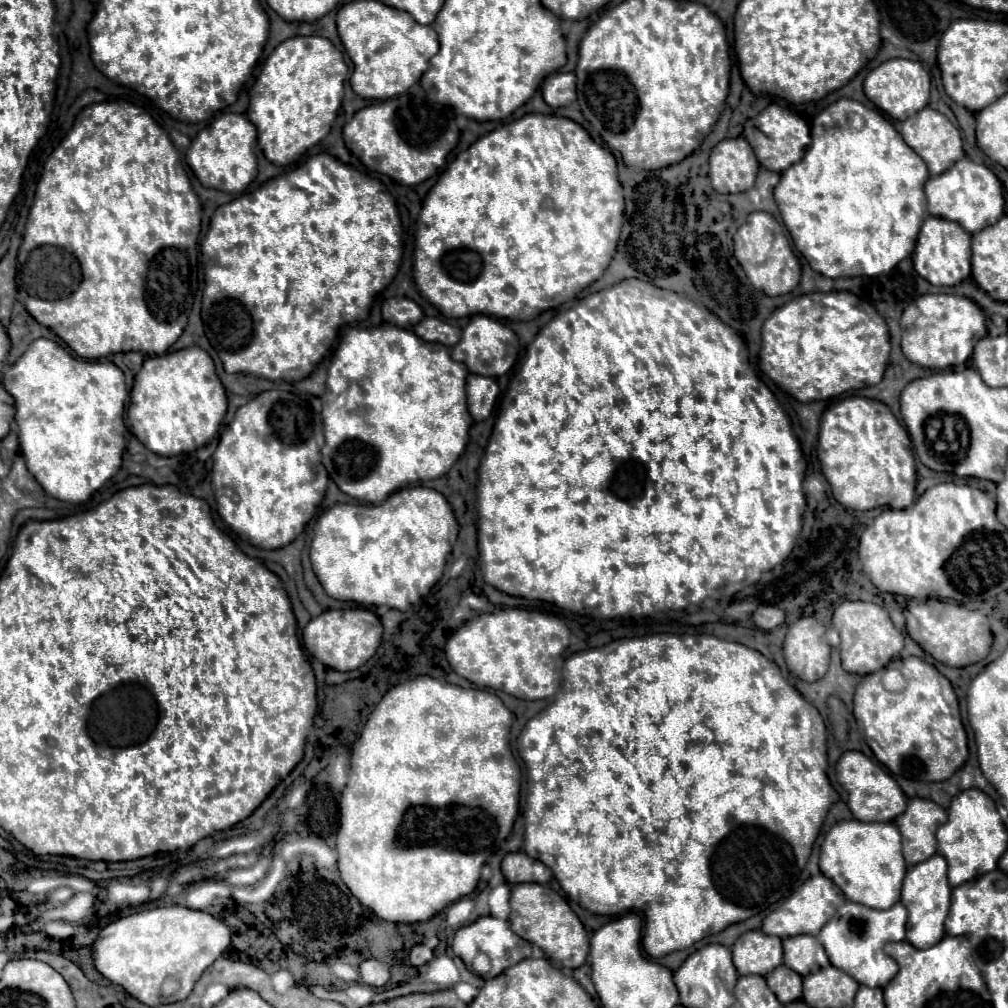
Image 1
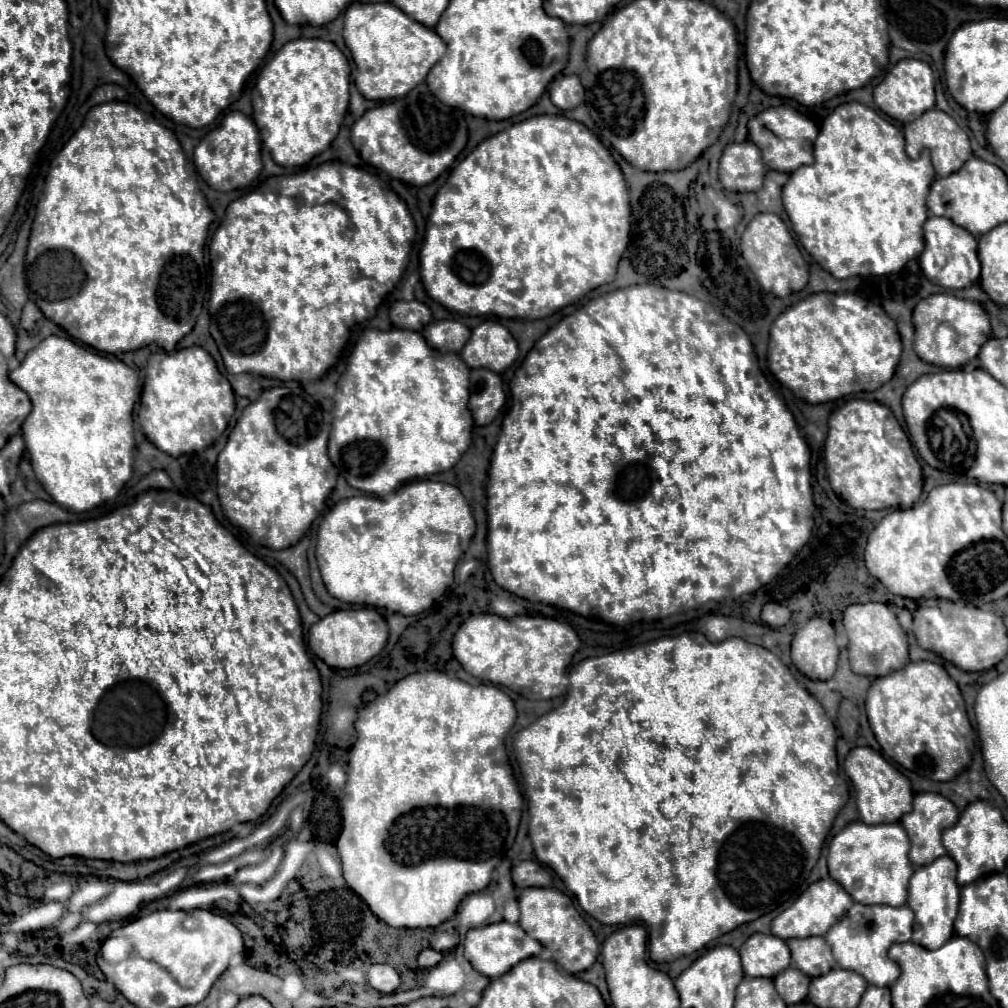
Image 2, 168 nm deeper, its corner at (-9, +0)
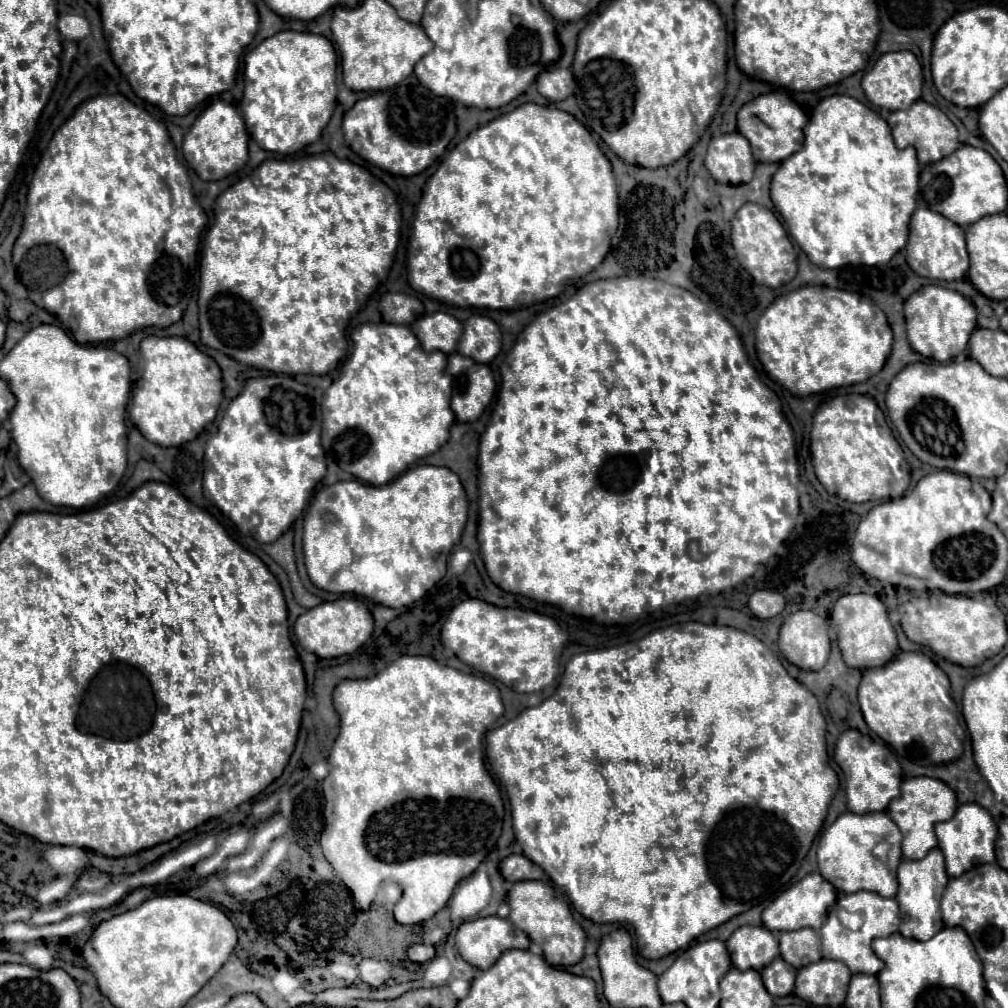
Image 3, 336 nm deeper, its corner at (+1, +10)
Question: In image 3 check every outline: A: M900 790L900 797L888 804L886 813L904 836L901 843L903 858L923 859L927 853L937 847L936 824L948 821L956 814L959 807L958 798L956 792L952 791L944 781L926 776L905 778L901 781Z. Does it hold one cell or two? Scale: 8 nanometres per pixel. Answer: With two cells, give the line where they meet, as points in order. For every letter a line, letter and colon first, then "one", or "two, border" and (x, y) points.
A: one

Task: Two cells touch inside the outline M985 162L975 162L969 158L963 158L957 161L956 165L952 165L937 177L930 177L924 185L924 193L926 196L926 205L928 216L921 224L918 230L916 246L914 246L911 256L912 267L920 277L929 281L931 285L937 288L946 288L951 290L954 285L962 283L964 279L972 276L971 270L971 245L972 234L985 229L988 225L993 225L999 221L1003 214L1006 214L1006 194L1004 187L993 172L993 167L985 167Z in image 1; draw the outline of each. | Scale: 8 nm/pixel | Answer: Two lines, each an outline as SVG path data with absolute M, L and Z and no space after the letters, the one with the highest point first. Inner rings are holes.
M969 158L957 161L937 177L930 177L924 185L927 212L930 216L954 221L967 233L974 234L988 225L999 221L1006 214L1006 194L1004 187L993 172L993 167L985 167L985 162L975 162Z
M928 215L922 222L921 229L918 230L916 246L911 256L912 267L931 285L951 290L954 285L972 276L971 245L972 234L967 233L961 225Z

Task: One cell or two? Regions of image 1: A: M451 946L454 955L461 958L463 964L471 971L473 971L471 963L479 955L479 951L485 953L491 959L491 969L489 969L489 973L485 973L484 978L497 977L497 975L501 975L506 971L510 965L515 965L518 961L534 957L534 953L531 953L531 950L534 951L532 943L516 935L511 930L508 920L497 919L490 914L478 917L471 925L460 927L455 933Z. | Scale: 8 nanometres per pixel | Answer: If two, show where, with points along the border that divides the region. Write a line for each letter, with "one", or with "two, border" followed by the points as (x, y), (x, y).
A: one

